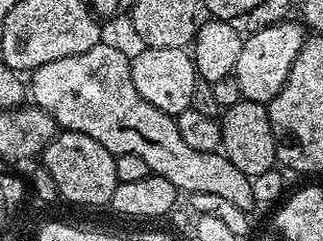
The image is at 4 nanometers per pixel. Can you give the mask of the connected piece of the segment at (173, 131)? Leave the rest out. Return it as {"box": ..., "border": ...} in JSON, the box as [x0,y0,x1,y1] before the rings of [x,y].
{"box":[27,42,254,210],"border":[[[102,42],[96,44],[87,54],[75,54],[71,58],[58,58],[56,62],[47,62],[47,66],[39,66],[27,80],[27,92],[32,103],[42,108],[58,126],[58,129],[71,132],[82,132],[87,138],[95,138],[99,146],[103,146],[114,157],[123,154],[139,154],[143,162],[147,162],[150,173],[167,178],[171,186],[175,186],[178,193],[219,194],[228,198],[234,206],[246,210],[254,207],[253,182],[250,177],[239,170],[220,151],[200,152],[192,146],[187,146],[181,137],[181,125],[174,117],[163,110],[151,106],[139,90],[135,90],[135,82],[131,78],[131,60],[124,56],[113,44]]]}

